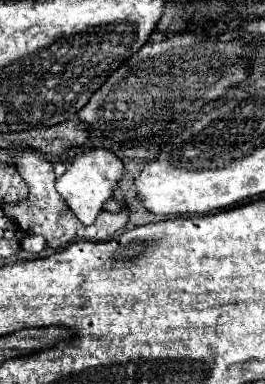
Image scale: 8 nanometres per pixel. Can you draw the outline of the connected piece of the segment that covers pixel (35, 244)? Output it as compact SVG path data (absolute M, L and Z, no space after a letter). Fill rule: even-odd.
M28 235L20 243L20 249L22 251L30 251L30 253L40 253L40 251L44 251L44 247L46 247L46 241L42 237L38 237L38 235Z

